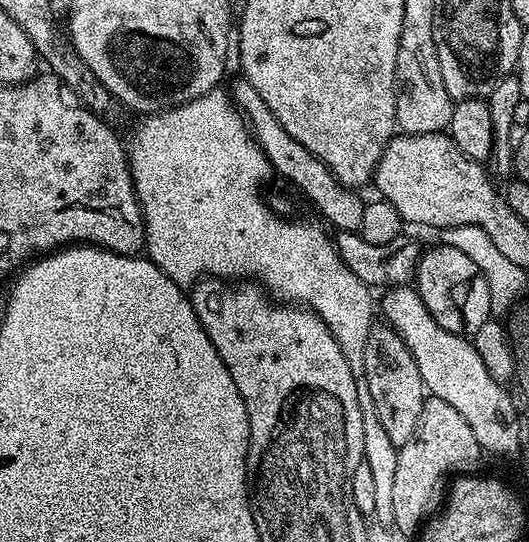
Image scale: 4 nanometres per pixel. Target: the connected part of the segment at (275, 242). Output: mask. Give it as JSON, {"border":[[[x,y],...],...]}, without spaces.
{"border":[[[214,90],[189,104],[146,115],[142,120],[145,121],[134,130],[129,144],[127,140],[127,159],[129,176],[133,180],[137,202],[141,205],[143,248],[148,259],[182,286],[192,285],[202,278],[220,278],[226,282],[241,282],[248,278],[278,301],[310,309],[329,327],[348,358],[355,378],[359,414],[363,414],[363,463],[371,466],[375,481],[373,516],[385,522],[392,521],[391,490],[395,483],[397,447],[391,438],[387,438],[379,423],[379,414],[375,414],[375,402],[371,398],[371,390],[367,390],[365,377],[365,343],[369,329],[375,323],[374,293],[368,284],[347,270],[343,260],[337,256],[331,236],[319,225],[308,224],[305,220],[285,220],[289,218],[274,212],[267,200],[261,197],[261,187],[268,182],[269,175],[274,175],[274,168],[257,141],[251,138],[244,115],[226,93],[224,96],[221,90]]]}

